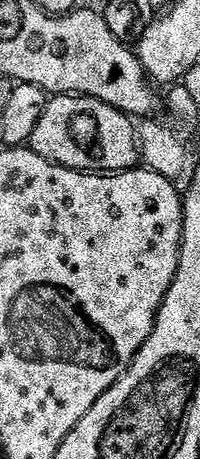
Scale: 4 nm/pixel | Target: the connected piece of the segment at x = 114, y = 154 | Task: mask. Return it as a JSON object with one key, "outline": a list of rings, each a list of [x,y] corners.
{"outline":[[[53,95],[46,106],[46,114],[42,114],[34,129],[30,147],[50,163],[79,172],[126,172],[141,163],[138,128],[133,117],[89,96]]]}

